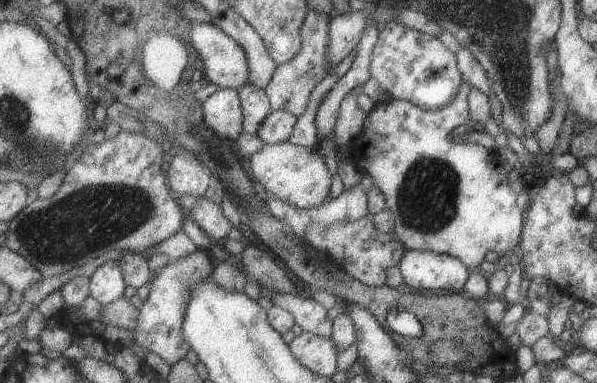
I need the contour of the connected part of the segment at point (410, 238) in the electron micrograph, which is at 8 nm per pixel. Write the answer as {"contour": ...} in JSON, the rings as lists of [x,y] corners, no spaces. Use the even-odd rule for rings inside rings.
{"contour":[[[462,82],[453,101],[442,109],[422,109],[408,100],[398,98],[378,103],[365,117],[368,125],[360,139],[366,143],[366,147],[358,151],[356,165],[362,169],[363,174],[371,177],[374,186],[384,192],[387,208],[394,215],[395,233],[407,250],[448,254],[461,260],[469,271],[474,271],[479,269],[488,251],[503,255],[517,250],[524,214],[516,205],[517,195],[508,185],[502,159],[480,144],[448,139],[450,131],[463,123],[479,129],[478,124],[474,124],[469,117],[470,88],[468,82]]]}

